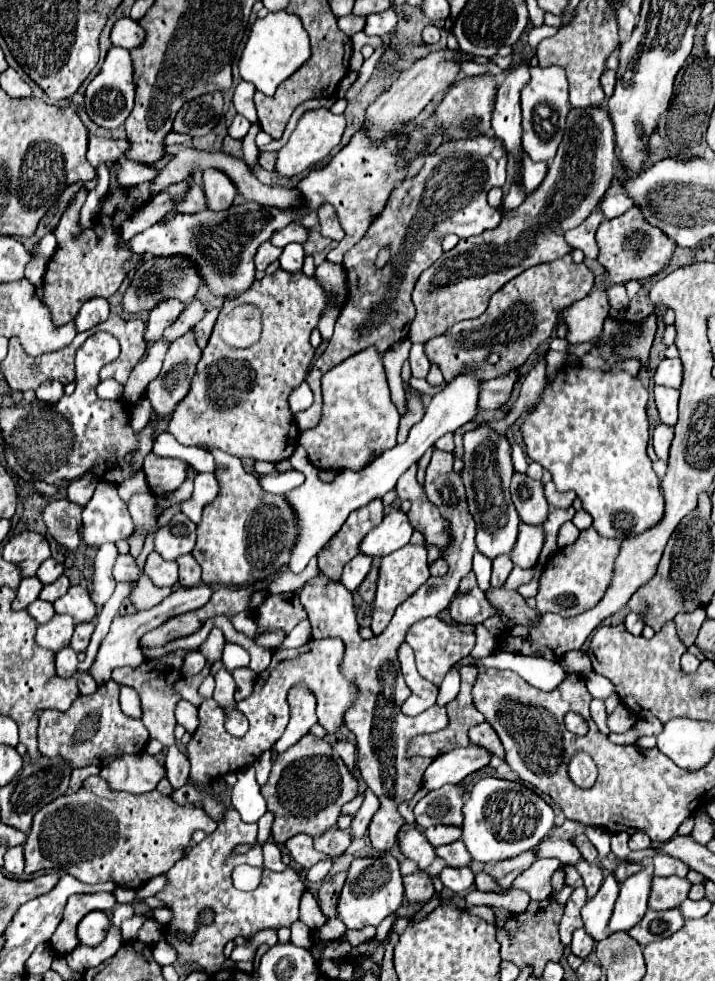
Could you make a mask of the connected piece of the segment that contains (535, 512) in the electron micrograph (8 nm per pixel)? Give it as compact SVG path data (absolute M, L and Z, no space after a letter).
M514 473L510 483L510 493L512 493L512 503L524 523L542 525L546 521L550 507L548 501L544 499L540 481L534 481L522 473Z

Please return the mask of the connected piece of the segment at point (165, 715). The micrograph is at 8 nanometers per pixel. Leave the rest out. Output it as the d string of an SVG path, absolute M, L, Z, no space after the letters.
M172 651L168 655L164 655L162 659L148 659L148 663L144 663L144 667L118 667L116 671L112 671L112 679L118 685L128 685L132 689L138 691L140 699L142 699L142 723L146 725L150 739L158 739L160 743L164 743L164 747L174 745L174 727L176 727L176 717L174 717L174 709L176 703L182 699L178 695L178 691L174 689L174 683L182 677L182 663L188 651Z

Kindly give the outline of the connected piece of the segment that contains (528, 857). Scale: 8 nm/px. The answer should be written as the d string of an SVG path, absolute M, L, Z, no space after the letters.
M526 851L526 853L518 855L518 857L508 859L508 861L498 861L498 863L494 863L492 867L490 867L490 865L484 865L484 873L492 875L492 877L496 879L496 883L498 883L500 889L508 889L510 883L512 883L522 871L526 871L534 861L536 861L534 851Z

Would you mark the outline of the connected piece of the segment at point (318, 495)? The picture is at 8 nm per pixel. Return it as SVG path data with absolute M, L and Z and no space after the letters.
M470 367L464 373L458 373L452 381L448 381L446 387L430 399L422 421L410 429L406 443L384 451L376 461L372 461L368 467L364 467L364 471L348 469L340 471L340 475L336 475L334 481L324 483L318 477L317 468L311 465L305 449L302 449L300 445L296 447L290 461L296 471L306 475L306 481L300 487L284 493L284 497L288 499L288 505L292 507L292 511L296 515L296 547L292 547L292 555L288 561L288 569L292 573L304 571L308 561L312 557L316 557L316 553L340 531L340 527L344 525L344 521L352 511L368 505L374 497L384 497L390 489L394 489L398 477L410 465L414 465L424 455L424 451L434 445L436 439L440 439L446 433L454 433L464 423L472 421L478 415L478 395L480 395L482 381L474 375L474 371L476 371L476 367Z

